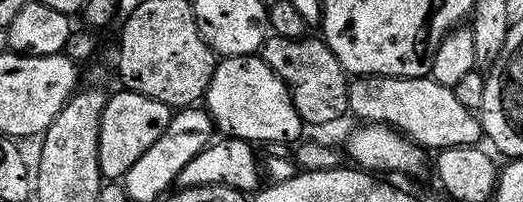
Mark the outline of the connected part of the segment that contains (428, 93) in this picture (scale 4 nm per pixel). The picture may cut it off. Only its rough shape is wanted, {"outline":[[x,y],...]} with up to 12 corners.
{"outline":[[364,75],[347,106],[424,149],[484,138],[478,114],[430,77]]}

